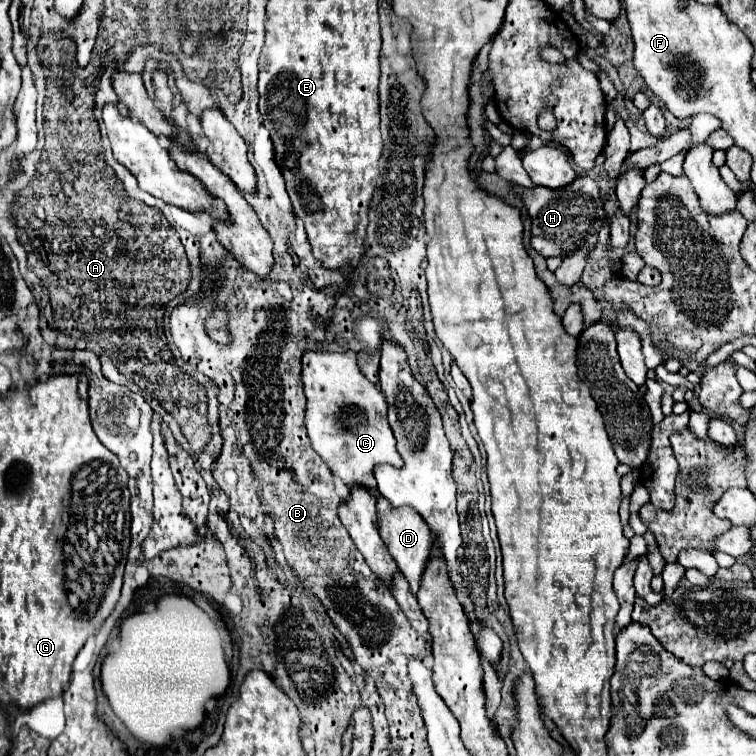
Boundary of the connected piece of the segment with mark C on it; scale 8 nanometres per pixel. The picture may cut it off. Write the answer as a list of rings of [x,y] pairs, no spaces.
[[[306,351],[302,357],[302,381],[308,397],[306,429],[310,443],[336,477],[340,477],[348,487],[362,483],[368,489],[376,489],[376,479],[372,473],[374,465],[404,467],[386,419],[384,395],[362,375],[354,351]]]

